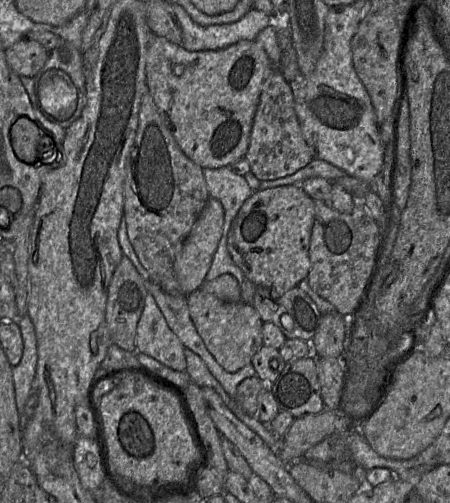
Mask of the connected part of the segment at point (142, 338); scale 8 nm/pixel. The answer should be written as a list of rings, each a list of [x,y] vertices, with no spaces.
[[[149,291],[136,329],[136,347],[137,352],[142,352],[173,370],[186,371],[185,346],[168,326]]]

